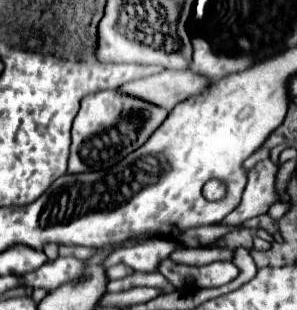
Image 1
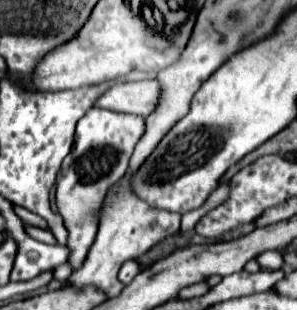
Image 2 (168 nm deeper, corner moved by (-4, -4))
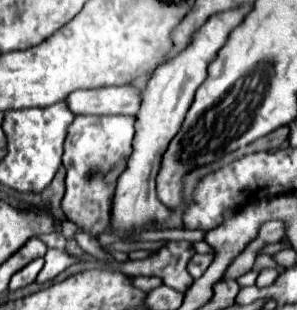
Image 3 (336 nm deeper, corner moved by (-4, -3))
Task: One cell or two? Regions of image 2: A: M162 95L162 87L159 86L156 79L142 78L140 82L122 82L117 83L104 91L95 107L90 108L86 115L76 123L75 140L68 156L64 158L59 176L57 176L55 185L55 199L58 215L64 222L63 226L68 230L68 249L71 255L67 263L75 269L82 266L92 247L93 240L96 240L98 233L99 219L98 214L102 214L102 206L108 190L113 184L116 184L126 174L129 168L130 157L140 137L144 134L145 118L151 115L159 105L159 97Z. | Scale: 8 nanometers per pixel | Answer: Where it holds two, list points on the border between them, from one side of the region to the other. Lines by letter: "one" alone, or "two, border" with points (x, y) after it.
A: two, border (95, 107), (133, 113), (144, 118)

